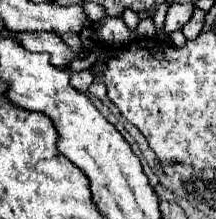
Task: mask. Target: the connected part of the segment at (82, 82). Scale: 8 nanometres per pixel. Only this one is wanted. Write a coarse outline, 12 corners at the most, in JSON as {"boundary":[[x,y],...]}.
{"boundary":[[90,69],[72,73],[74,89],[86,93],[94,75]]}

